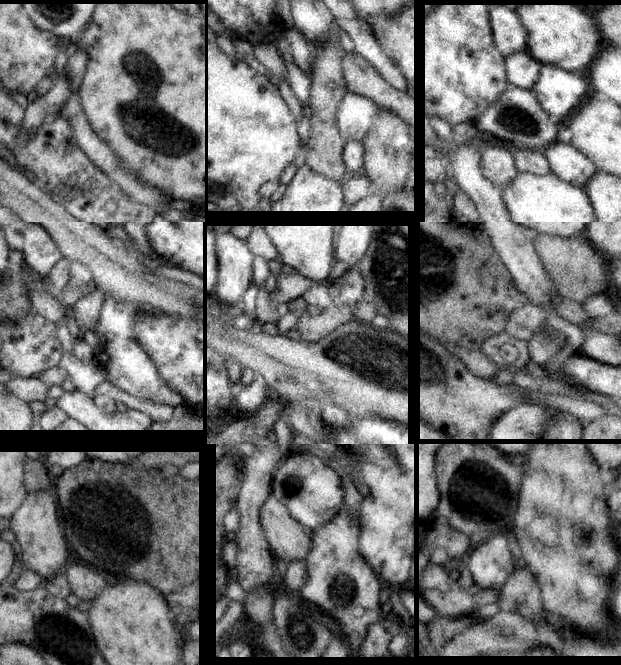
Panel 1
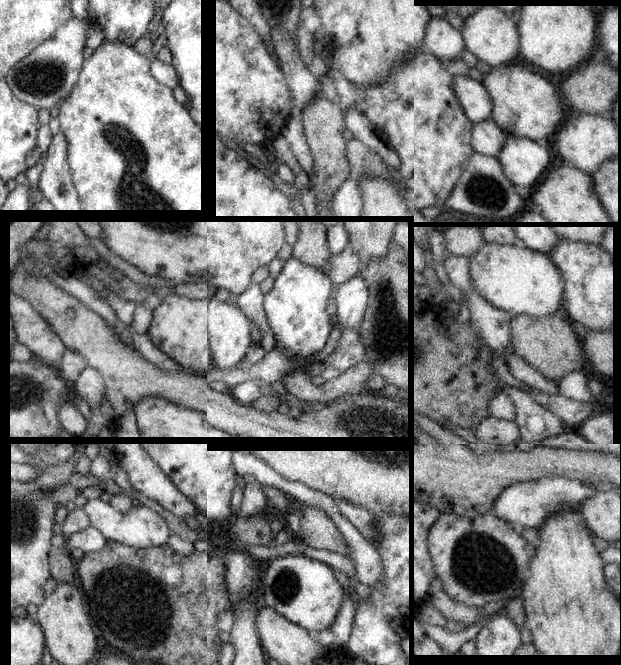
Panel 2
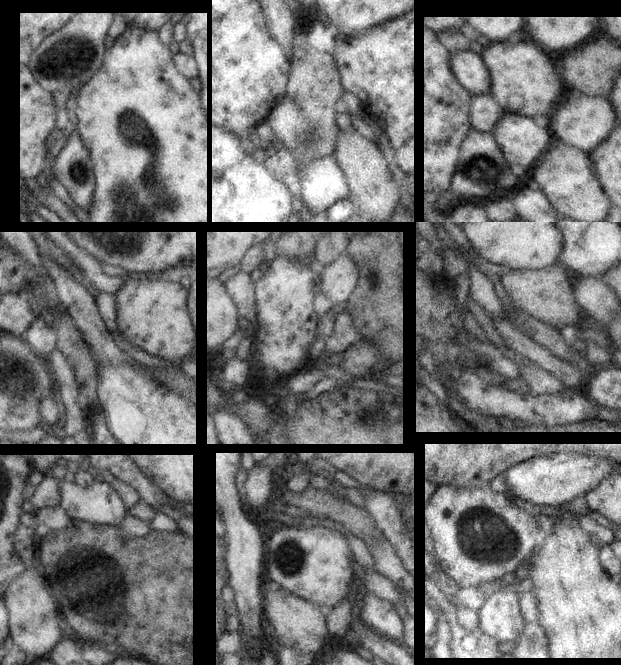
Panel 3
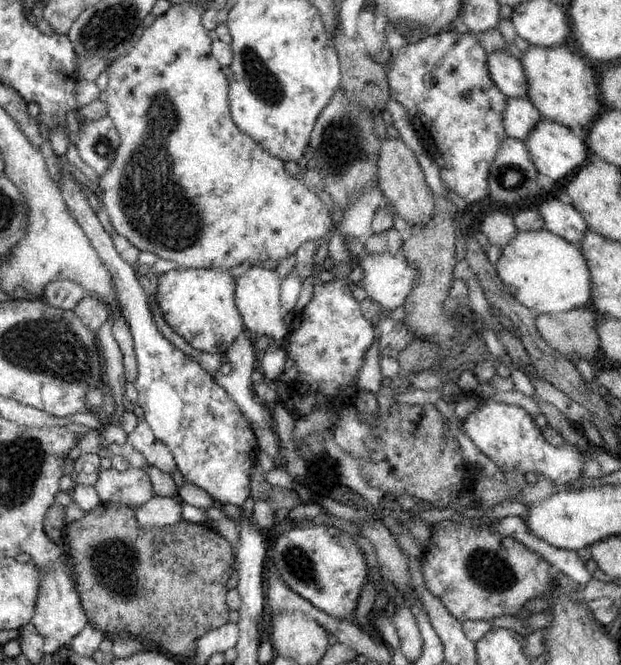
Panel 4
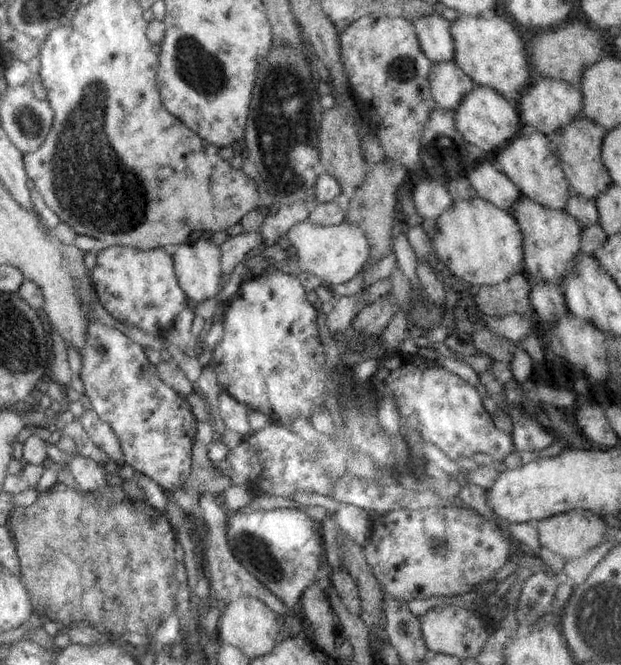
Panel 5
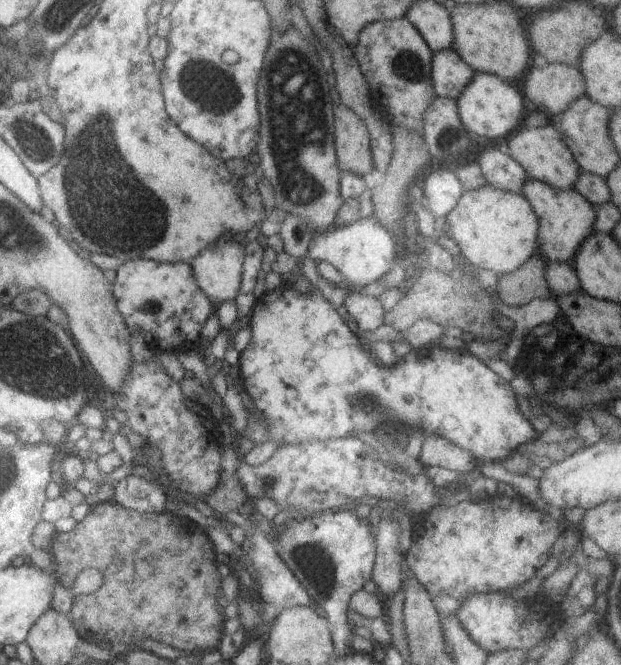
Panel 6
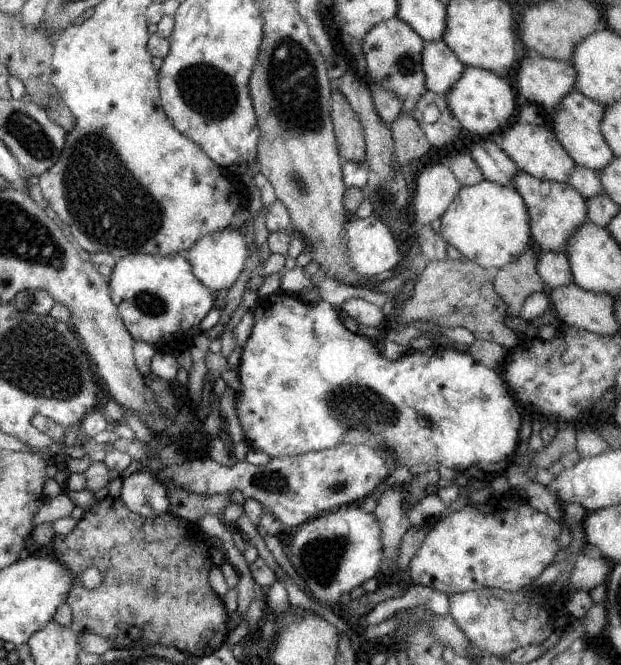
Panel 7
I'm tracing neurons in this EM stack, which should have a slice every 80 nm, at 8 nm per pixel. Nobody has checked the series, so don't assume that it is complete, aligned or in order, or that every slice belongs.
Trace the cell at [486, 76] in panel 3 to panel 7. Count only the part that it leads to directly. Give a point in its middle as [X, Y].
[424, 13]

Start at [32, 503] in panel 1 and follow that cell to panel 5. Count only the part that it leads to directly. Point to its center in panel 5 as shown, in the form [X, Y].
[5, 607]

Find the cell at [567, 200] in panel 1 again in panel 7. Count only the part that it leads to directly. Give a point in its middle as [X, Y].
[488, 222]

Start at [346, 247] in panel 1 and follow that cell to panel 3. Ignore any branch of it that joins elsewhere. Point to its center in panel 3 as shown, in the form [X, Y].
[339, 281]

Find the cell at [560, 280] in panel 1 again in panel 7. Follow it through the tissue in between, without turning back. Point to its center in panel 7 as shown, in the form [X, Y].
[514, 283]

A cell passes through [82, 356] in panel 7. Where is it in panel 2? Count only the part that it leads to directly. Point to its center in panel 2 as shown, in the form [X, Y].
[19, 400]

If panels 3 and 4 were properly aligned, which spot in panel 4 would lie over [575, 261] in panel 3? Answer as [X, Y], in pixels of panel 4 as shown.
[609, 312]

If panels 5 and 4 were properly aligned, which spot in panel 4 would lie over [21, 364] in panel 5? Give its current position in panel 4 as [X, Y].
[79, 380]

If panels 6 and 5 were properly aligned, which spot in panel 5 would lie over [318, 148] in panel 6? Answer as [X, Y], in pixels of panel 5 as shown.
[304, 143]

